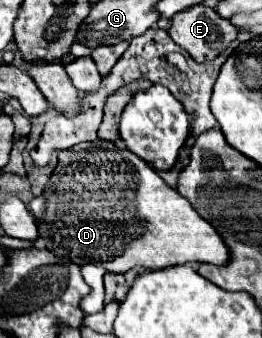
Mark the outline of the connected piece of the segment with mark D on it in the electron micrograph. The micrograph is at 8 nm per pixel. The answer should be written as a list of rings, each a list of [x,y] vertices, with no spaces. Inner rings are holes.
[[[97,141],[79,143],[71,149],[59,151],[59,161],[49,177],[49,183],[43,193],[29,203],[29,209],[37,219],[39,239],[45,249],[79,267],[95,263],[109,273],[127,273],[133,267],[165,269],[183,263],[223,265],[229,259],[229,249],[223,239],[219,239],[219,233],[205,219],[201,219],[191,203],[171,189],[157,175],[157,171],[151,169],[151,165],[143,163],[125,147]]]

